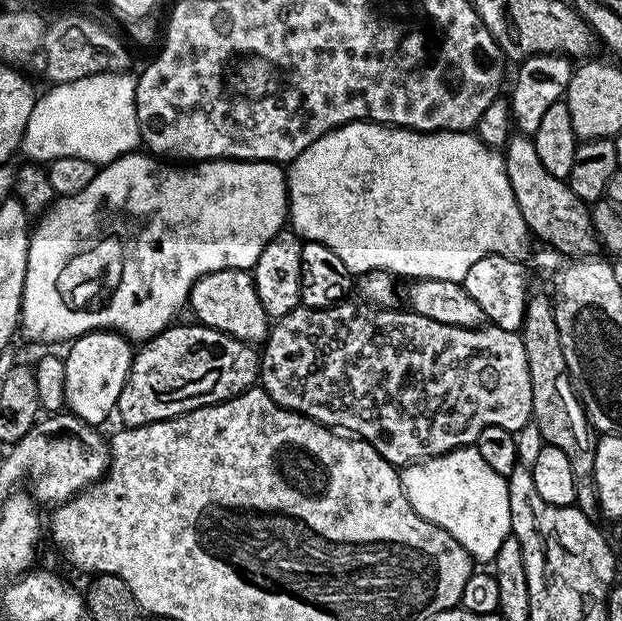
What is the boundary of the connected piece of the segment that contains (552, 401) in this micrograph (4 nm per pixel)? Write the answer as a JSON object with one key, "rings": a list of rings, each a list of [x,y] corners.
{"rings":[[[532,290],[528,294],[521,334],[525,357],[529,361],[529,385],[533,385],[531,418],[537,429],[541,429],[544,444],[553,449],[561,449],[561,453],[569,457],[569,465],[573,465],[574,506],[580,507],[586,515],[598,516],[599,498],[593,477],[593,457],[597,439],[596,436],[591,436],[592,424],[589,422],[589,415],[583,412],[583,407],[579,404],[579,395],[575,392],[576,384],[565,365],[565,352],[561,350],[561,333],[557,333],[555,304],[548,292],[546,295],[543,291]]]}

